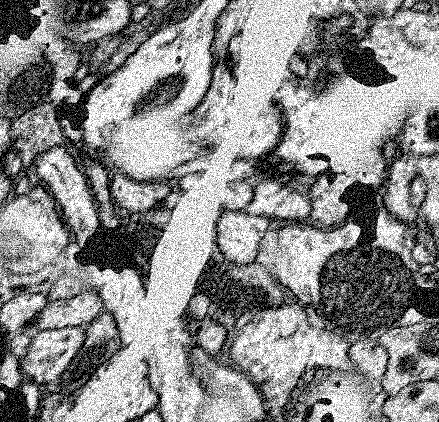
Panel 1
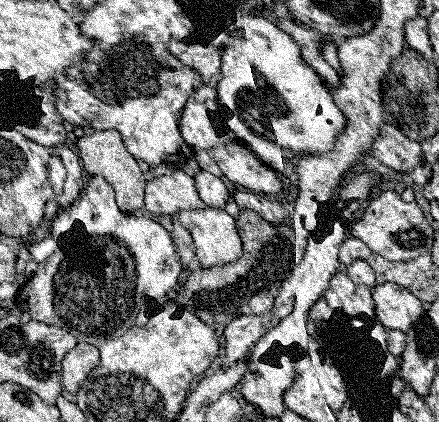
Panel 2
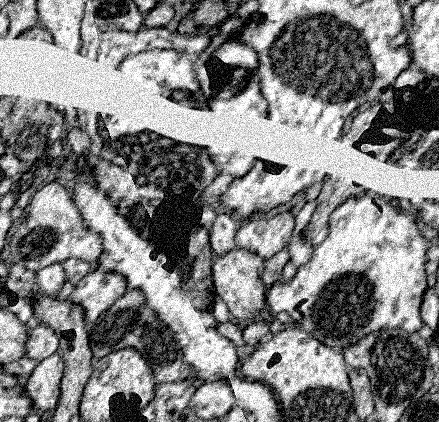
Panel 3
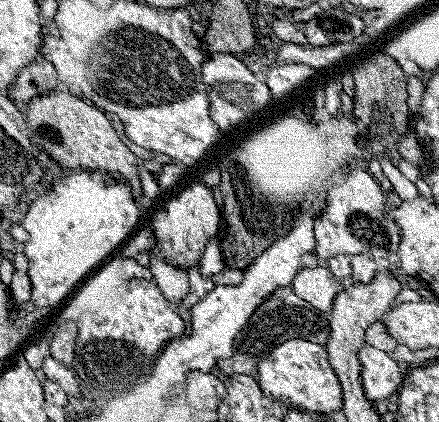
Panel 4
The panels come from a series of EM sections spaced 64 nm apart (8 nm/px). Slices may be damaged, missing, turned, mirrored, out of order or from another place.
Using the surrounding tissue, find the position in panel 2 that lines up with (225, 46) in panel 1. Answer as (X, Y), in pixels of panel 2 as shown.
(198, 79)

